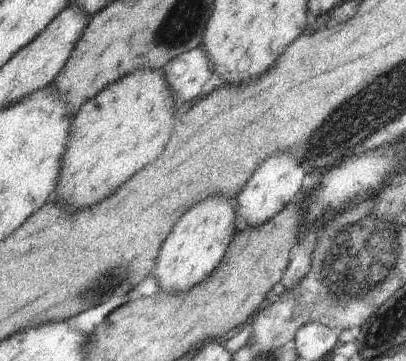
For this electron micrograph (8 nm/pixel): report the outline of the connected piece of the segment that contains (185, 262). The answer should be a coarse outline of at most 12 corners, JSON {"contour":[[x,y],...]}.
{"contour":[[231,198],[177,220],[155,278],[166,296],[213,272],[237,231]]}

